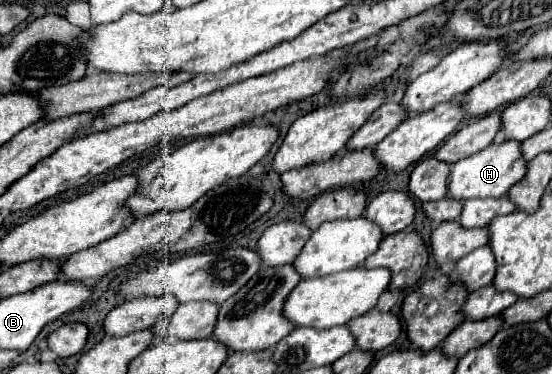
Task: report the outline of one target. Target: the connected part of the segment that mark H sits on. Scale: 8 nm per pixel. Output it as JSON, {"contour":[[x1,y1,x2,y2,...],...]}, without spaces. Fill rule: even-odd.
{"contour":[[503,142,503,144,489,144,485,150,475,152,469,158,463,158,451,166,447,196,453,200,465,202,471,198,501,198,507,190,525,176,525,162,521,160,519,142]]}

